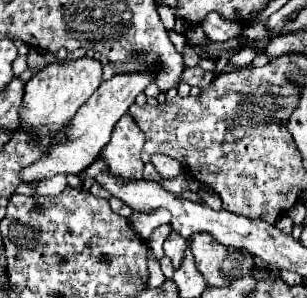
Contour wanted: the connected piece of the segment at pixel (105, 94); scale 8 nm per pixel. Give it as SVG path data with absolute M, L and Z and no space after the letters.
M149 68L149 70L141 70L141 72L129 72L129 74L115 74L111 80L103 82L97 92L91 96L91 100L87 100L75 114L75 118L71 120L69 128L67 128L67 142L57 142L53 146L53 150L41 158L39 162L27 166L21 172L21 180L23 182L39 182L45 178L51 178L55 174L79 174L81 170L85 170L95 158L97 154L103 150L103 146L109 142L113 126L119 122L119 118L127 112L127 108L131 104L135 104L135 98L139 94L143 94L143 90L155 82L155 74L159 72L159 68Z

